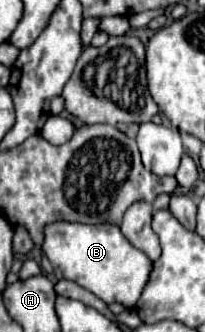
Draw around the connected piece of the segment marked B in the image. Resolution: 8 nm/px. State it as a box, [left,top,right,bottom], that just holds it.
[43,222,153,308]

